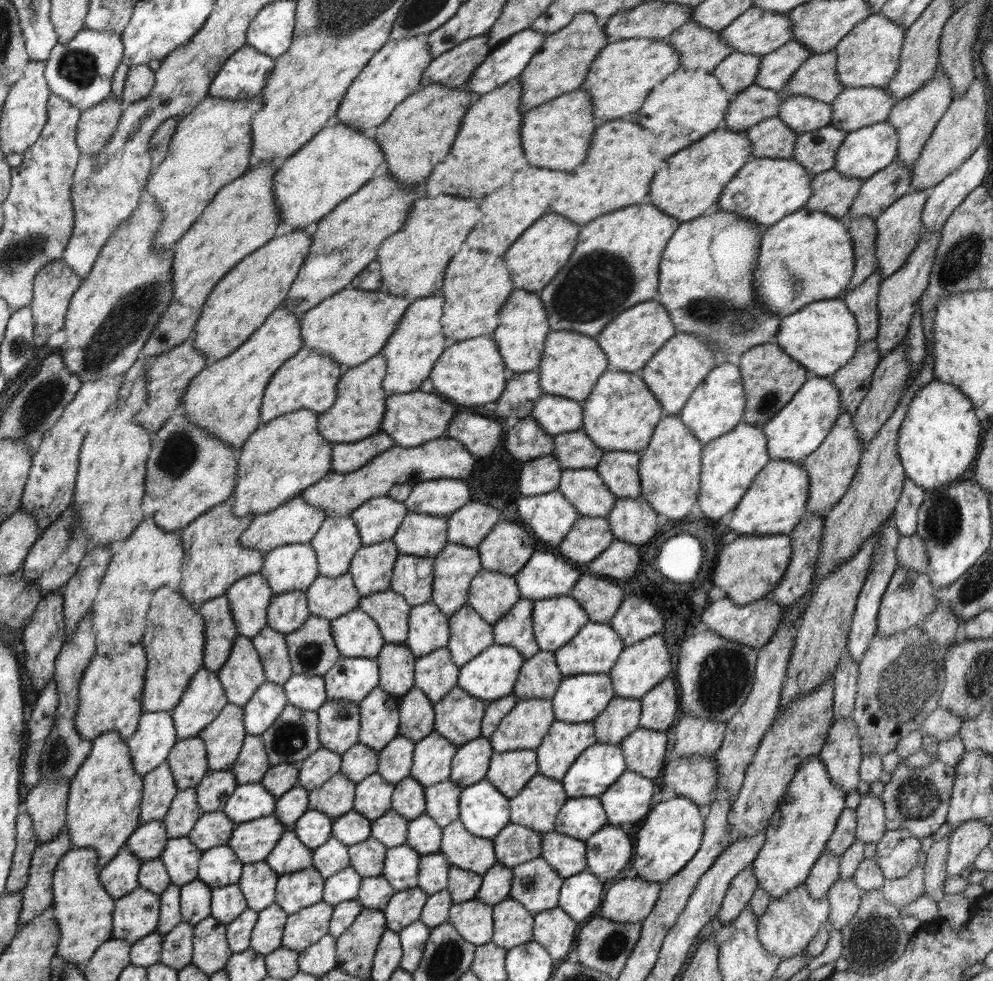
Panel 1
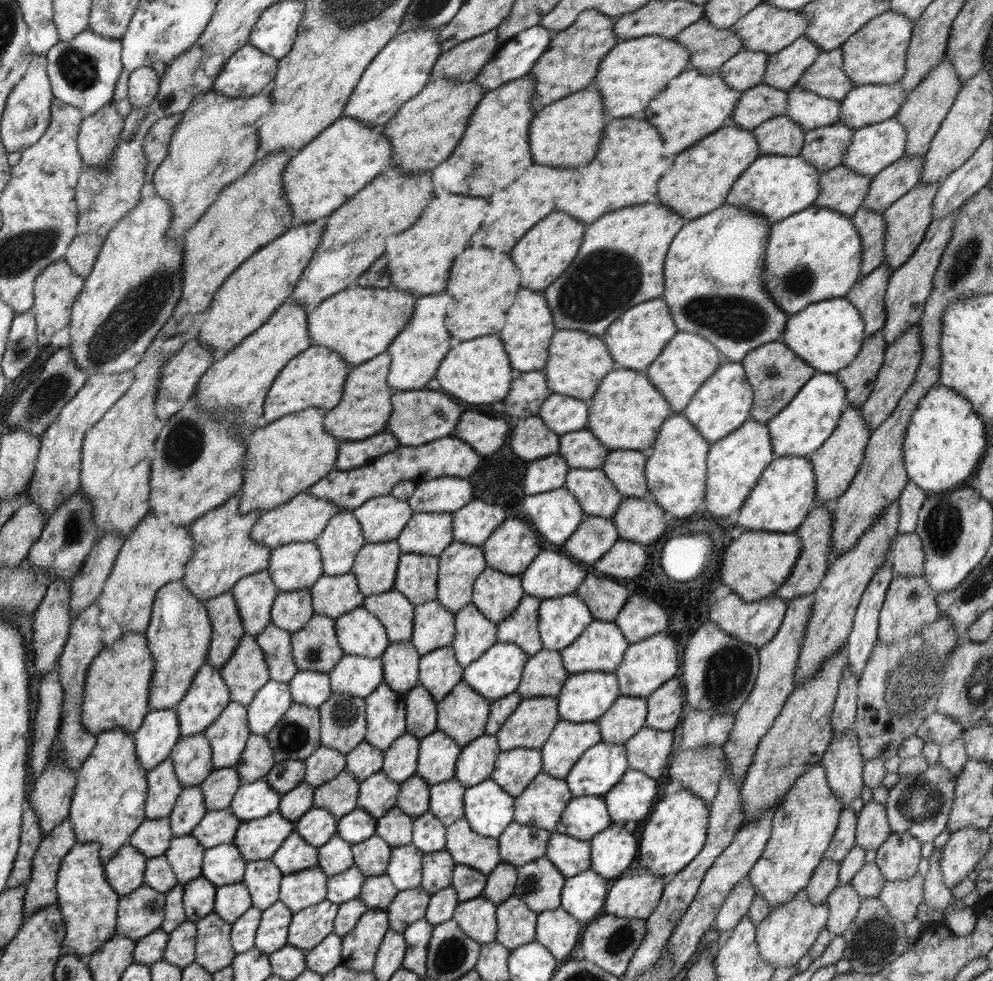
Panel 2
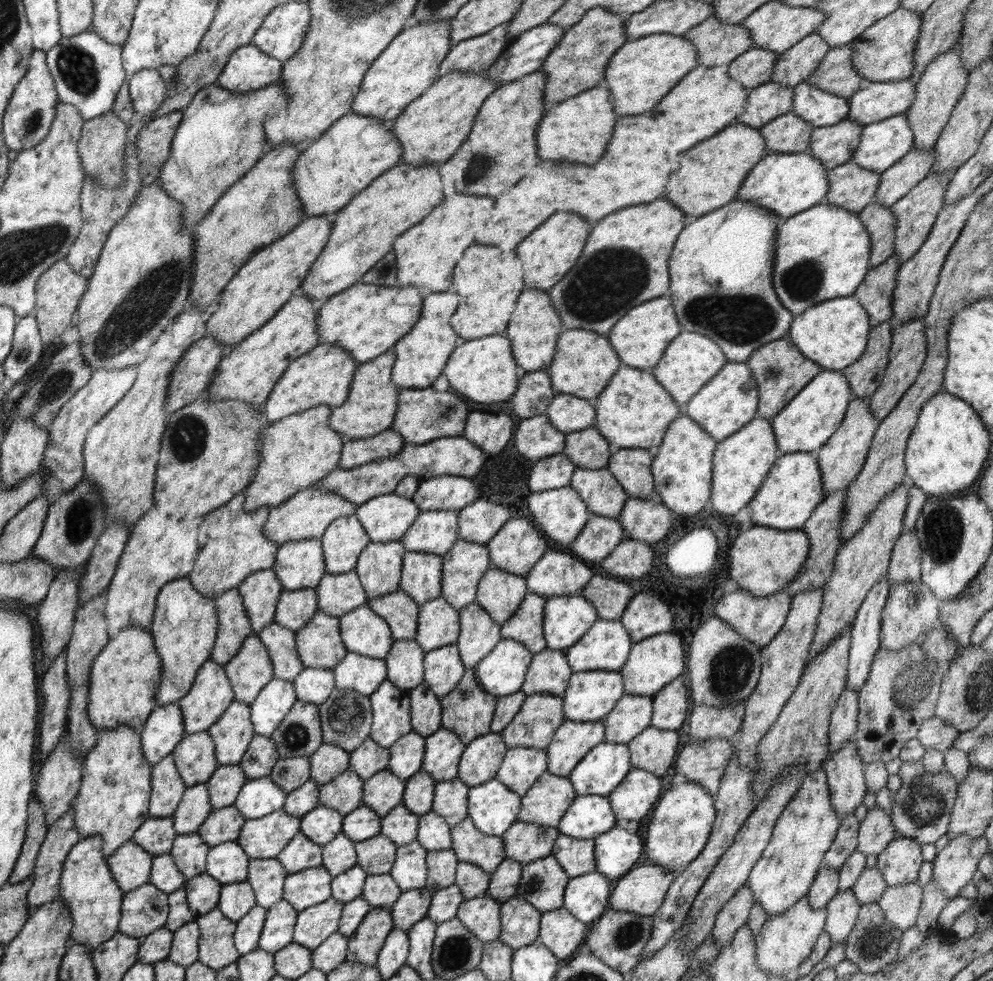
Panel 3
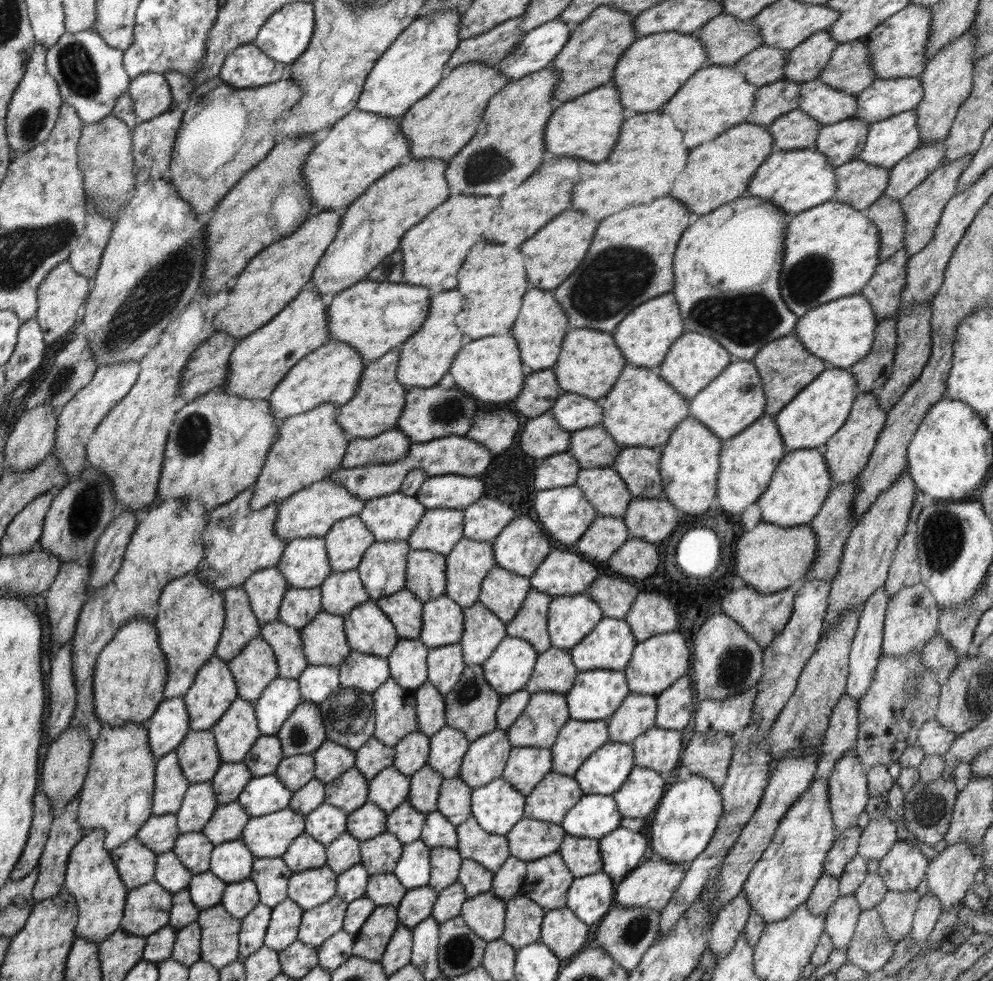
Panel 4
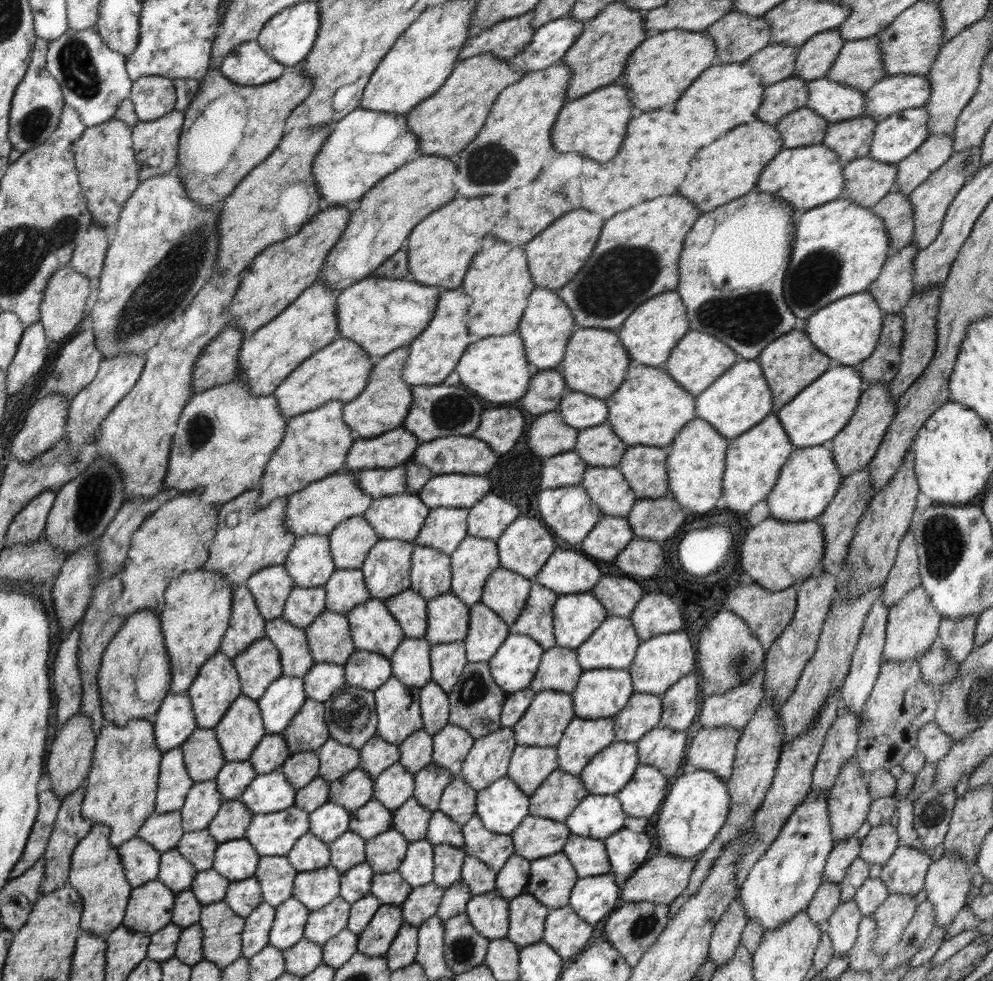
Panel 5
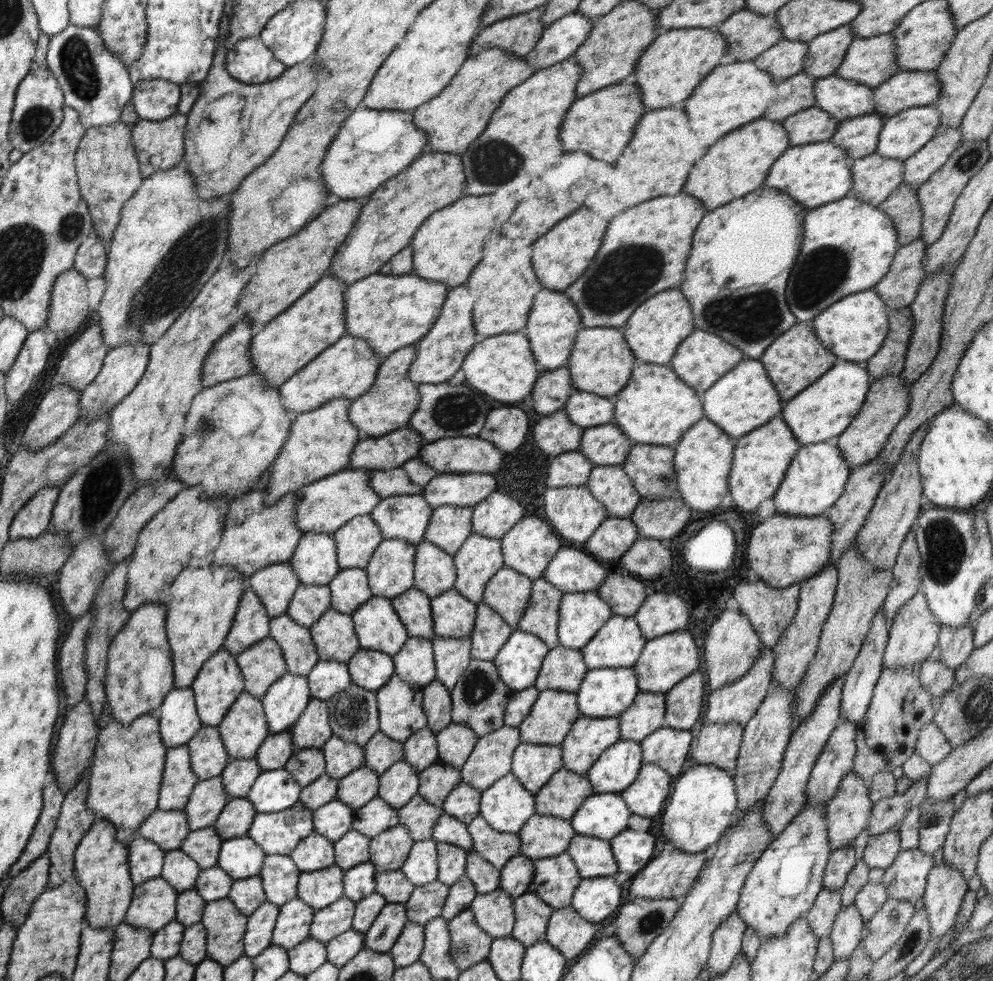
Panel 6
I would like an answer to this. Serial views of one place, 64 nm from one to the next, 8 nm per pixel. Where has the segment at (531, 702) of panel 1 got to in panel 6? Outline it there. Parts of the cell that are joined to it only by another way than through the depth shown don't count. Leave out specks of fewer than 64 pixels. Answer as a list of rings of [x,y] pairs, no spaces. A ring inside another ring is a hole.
[[[542,690],[518,726],[520,742],[560,745],[578,720],[578,696],[566,691]]]

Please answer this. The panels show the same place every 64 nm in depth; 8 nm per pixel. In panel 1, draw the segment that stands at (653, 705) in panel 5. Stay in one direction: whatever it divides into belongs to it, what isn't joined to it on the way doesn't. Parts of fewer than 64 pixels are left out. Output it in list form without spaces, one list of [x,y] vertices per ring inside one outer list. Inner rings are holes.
[[[615,697],[611,704],[604,708],[592,725],[595,725],[596,742],[620,745],[620,742],[634,730],[640,727],[640,716],[642,716],[642,702],[640,699]]]

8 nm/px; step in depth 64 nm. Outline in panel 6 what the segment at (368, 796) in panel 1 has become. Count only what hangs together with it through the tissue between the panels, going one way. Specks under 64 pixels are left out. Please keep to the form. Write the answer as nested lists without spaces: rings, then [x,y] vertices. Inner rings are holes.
[[[406,759],[395,762],[379,776],[378,797],[386,800],[386,803],[394,808],[402,808],[418,792],[418,774]]]

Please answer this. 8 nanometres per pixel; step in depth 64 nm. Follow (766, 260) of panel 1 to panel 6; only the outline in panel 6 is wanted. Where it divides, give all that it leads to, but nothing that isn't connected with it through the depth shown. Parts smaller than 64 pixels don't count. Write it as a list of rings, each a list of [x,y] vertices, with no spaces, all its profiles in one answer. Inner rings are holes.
[[[853,196],[814,207],[806,213],[802,225],[802,248],[785,292],[788,308],[802,323],[810,323],[812,318],[844,296],[874,288],[888,274],[901,247],[894,219]]]

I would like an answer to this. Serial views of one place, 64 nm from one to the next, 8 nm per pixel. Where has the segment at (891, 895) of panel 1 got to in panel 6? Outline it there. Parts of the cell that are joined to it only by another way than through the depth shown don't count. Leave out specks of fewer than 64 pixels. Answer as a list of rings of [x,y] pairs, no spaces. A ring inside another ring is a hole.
[[[888,898],[868,921],[864,952],[874,961],[886,954],[899,941],[914,913],[910,902]]]

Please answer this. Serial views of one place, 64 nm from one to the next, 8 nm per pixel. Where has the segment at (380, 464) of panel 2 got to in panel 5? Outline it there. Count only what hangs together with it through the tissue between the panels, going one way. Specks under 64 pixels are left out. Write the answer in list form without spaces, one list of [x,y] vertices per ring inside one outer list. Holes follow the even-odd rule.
[[[446,436],[419,443],[409,460],[428,467],[434,475],[454,473],[486,475],[486,472],[490,472],[496,466],[498,456],[496,456],[496,451],[483,440],[472,436]],[[406,464],[394,468],[354,470],[352,473],[358,479],[360,487],[373,499],[379,499],[394,493],[415,494],[414,492],[408,492]]]

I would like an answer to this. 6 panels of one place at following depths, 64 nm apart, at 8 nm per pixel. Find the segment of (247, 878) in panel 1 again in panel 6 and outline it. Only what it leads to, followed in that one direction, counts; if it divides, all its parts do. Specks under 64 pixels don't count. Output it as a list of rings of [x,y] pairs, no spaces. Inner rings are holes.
[[[266,855],[259,874],[266,900],[281,907],[288,900],[296,898],[300,873],[290,855]]]

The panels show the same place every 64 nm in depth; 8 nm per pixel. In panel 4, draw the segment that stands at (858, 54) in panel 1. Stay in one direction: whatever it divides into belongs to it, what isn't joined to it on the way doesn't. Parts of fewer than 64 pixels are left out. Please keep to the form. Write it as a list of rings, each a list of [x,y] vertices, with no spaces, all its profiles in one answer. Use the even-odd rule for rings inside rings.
[[[910,2],[892,18],[878,24],[868,36],[862,36],[860,39],[868,43],[870,62],[877,73],[877,79],[919,78],[925,72],[928,63],[926,44],[930,40],[930,28],[932,28],[932,9]]]

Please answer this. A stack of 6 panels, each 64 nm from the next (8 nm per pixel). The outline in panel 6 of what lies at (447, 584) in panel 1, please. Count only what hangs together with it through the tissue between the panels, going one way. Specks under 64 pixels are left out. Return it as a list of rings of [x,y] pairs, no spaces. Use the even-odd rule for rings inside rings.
[[[472,533],[466,538],[465,544],[462,544],[462,547],[457,550],[453,560],[457,571],[457,578],[453,588],[456,588],[456,591],[460,592],[462,596],[475,603],[482,602],[488,582],[492,579],[492,576],[496,575],[498,570],[505,566],[500,539],[476,533]]]

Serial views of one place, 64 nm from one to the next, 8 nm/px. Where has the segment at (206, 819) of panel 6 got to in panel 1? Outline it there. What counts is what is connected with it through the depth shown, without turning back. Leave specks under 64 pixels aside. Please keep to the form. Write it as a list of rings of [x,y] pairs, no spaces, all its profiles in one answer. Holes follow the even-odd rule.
[[[196,789],[179,790],[163,819],[168,838],[188,837],[202,815],[196,799]]]

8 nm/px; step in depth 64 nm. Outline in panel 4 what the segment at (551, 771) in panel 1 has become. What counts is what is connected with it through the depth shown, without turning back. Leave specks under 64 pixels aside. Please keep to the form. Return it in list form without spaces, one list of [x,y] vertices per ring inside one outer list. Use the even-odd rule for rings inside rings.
[[[568,719],[550,748],[552,771],[573,777],[576,770],[588,760],[588,756],[608,741],[608,720]]]

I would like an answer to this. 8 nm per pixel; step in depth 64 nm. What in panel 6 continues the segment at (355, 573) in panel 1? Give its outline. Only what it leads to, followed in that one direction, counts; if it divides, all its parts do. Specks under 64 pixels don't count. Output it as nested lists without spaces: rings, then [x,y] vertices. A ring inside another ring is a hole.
[[[384,539],[365,571],[373,596],[394,598],[414,585],[416,545]]]

